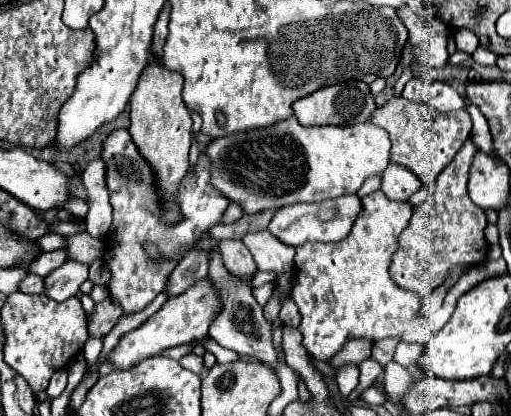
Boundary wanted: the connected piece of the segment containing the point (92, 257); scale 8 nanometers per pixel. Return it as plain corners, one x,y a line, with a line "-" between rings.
76,233
76,235
68,235
66,237
66,247
64,251
68,253
68,259
80,261
80,263
94,263
96,259
102,257
104,253
104,243
90,237
88,233

